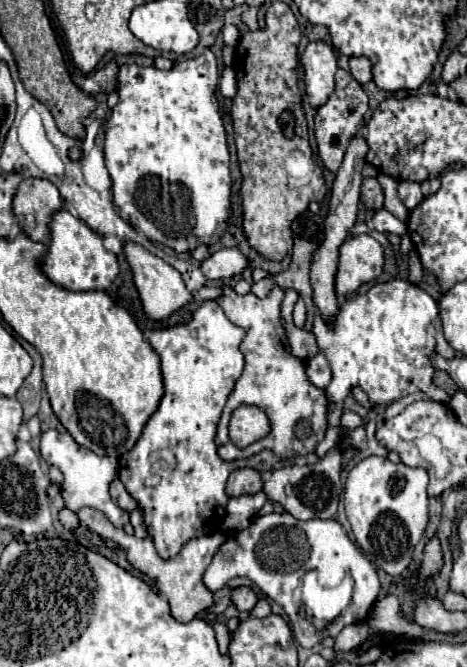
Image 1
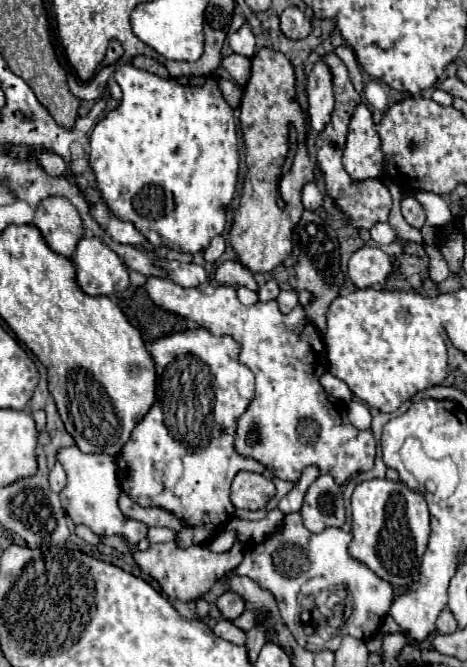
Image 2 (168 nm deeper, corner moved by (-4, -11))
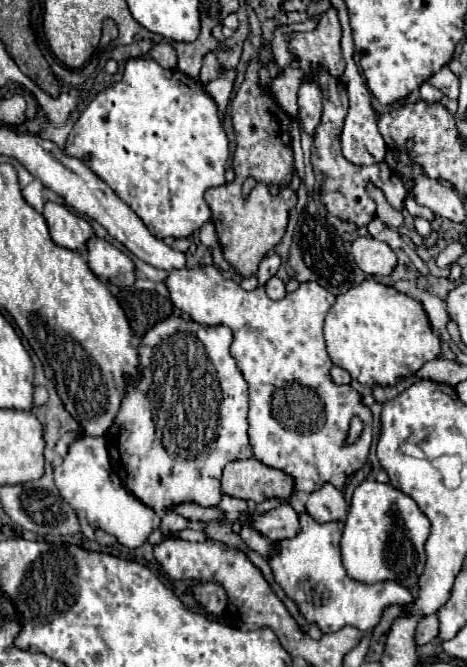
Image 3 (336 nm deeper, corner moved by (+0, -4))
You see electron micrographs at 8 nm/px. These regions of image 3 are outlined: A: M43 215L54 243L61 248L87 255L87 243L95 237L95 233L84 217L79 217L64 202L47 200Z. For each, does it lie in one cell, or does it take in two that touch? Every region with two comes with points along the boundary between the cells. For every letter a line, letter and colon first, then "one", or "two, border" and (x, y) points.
A: one

